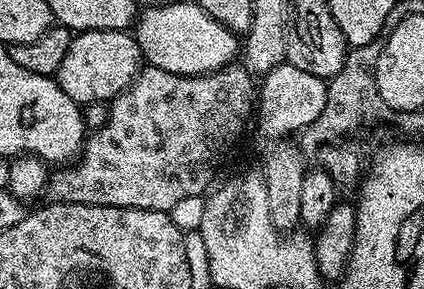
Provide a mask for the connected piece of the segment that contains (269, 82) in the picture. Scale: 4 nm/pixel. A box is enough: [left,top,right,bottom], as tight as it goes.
[256,62,327,141]

